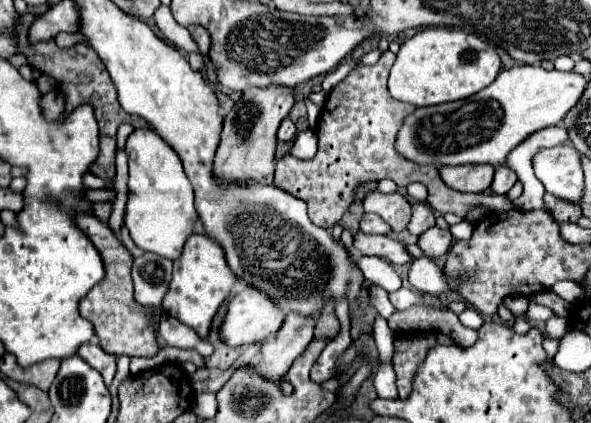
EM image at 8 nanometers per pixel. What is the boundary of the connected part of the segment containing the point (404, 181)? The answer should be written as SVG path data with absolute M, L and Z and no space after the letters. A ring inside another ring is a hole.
M386 51L386 59L379 59L375 65L359 65L355 67L341 83L337 83L317 121L317 155L313 159L297 159L293 155L285 155L275 165L275 185L303 199L309 205L309 217L317 227L331 229L349 209L355 199L355 189L365 181L381 181L393 179L399 187L405 187L413 181L423 183L429 189L427 205L431 205L439 213L455 213L459 217L467 217L473 207L487 207L489 211L511 211L515 205L505 195L473 195L473 193L457 193L443 183L437 167L417 165L403 157L397 157L393 149L393 141L397 129L403 119L415 109L409 103L401 103L393 99L387 91L387 77L396 55Z

